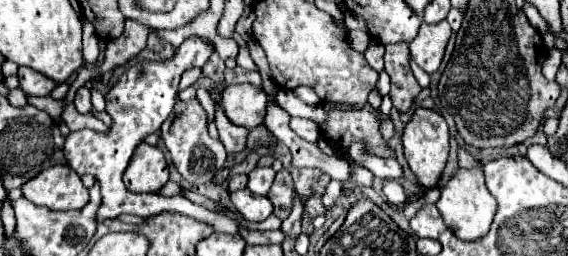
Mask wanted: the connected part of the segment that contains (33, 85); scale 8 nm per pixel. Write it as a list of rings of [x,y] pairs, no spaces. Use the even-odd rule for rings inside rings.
[[[22,66],[18,70],[18,80],[20,80],[20,88],[32,96],[48,96],[52,92],[52,88],[56,86],[50,78],[42,76],[40,72],[30,70],[26,66]]]

